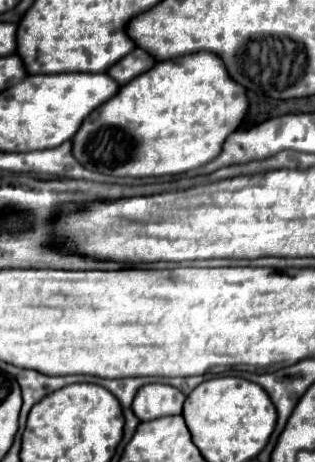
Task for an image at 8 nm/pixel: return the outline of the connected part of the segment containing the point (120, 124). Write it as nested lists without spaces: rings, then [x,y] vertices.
[[[197,52],[189,56],[177,56],[173,60],[157,62],[149,72],[137,76],[129,84],[121,86],[121,96],[113,96],[109,104],[103,104],[81,124],[77,136],[73,136],[71,152],[75,160],[87,170],[109,176],[165,176],[181,174],[211,162],[225,142],[225,138],[239,128],[247,114],[249,102],[245,88],[229,78],[225,64],[219,56],[209,52]]]

